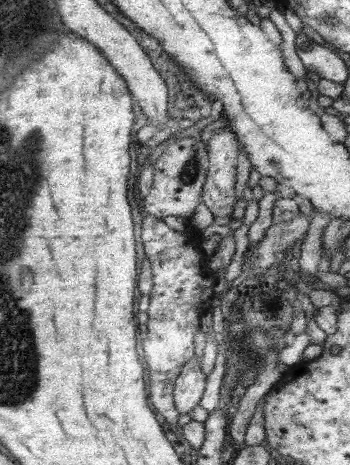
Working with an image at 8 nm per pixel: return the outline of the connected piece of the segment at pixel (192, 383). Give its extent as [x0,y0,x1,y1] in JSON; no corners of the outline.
[174,357,207,414]

